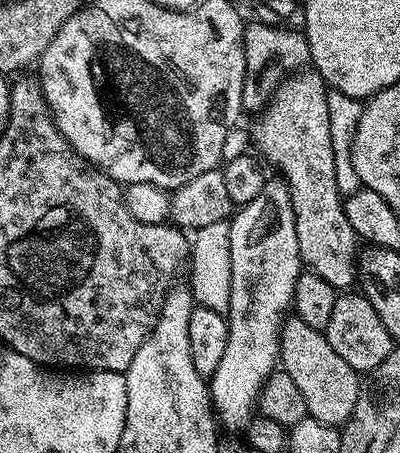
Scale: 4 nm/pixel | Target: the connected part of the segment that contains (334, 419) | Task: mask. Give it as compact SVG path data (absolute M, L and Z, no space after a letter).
M298 315L288 316L282 323L280 351L281 369L292 377L302 393L308 416L329 426L344 426L361 391L360 374L331 348L320 328L307 325Z

